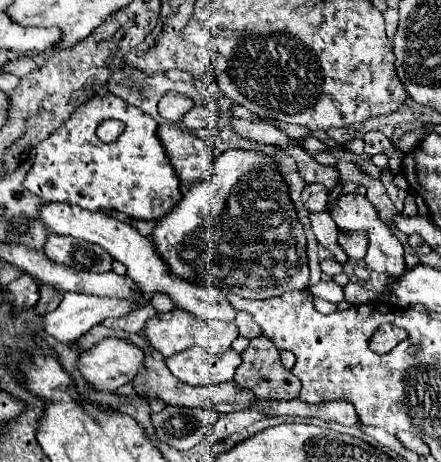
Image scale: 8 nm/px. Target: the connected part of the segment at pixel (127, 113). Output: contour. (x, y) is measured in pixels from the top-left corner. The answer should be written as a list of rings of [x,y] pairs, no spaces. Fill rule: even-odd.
[[[111,93],[105,95],[95,95],[87,103],[83,103],[63,127],[55,129],[51,137],[47,137],[39,147],[35,149],[35,163],[31,171],[27,173],[25,187],[45,201],[59,201],[59,203],[73,203],[89,211],[99,211],[105,207],[111,207],[115,211],[121,211],[133,219],[161,219],[179,203],[181,199],[181,189],[179,189],[179,179],[175,175],[175,169],[171,167],[171,161],[167,159],[167,153],[163,151],[163,145],[159,143],[157,135],[157,121],[143,113],[139,107],[129,105],[121,97],[115,97]],[[105,119],[119,119],[125,123],[125,131],[121,137],[113,143],[103,143],[97,135],[95,129],[99,127],[101,121]]]

